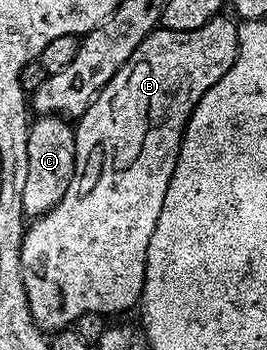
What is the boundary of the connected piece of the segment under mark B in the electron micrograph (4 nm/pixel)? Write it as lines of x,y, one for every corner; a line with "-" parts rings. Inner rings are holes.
215,16
198,30
189,32
157,27
75,121
74,178
70,178
70,186
66,186
66,194
62,194
60,201
46,215
27,225
20,250
22,282
30,314
45,333
55,334
75,325
82,314
124,312
139,305
150,234
154,234
158,214
162,214
162,202
180,157
184,127
202,94
206,94
236,61
238,24
227,20
226,16

